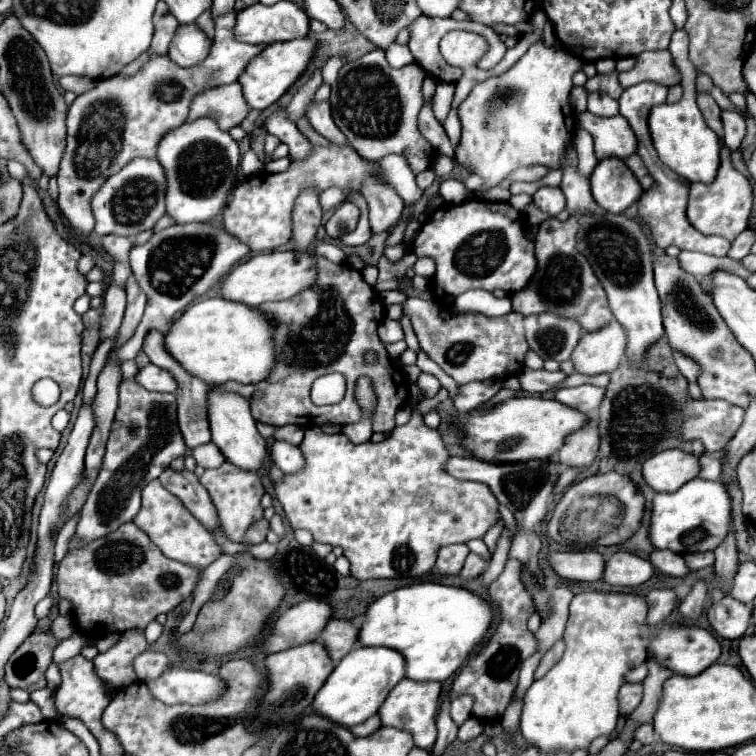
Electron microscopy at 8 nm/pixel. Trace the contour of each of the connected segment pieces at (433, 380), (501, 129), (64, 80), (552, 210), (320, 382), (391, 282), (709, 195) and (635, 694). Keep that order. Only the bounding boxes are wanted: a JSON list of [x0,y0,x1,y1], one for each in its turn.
[[417,373,441,399],[456,42,582,190],[58,76,96,94],[532,186,566,218],[312,374,346,404],[376,252,416,290],[688,146,752,240],[618,682,642,716]]

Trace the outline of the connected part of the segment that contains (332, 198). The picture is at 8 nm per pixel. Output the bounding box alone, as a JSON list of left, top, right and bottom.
[320,188,344,212]

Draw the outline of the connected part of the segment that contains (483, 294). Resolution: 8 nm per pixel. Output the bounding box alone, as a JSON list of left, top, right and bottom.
[452,290,512,316]

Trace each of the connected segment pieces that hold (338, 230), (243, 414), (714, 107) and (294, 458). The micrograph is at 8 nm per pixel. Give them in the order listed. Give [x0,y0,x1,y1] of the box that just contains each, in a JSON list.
[[326,202,360,240],[208,388,268,472],[696,92,722,138],[270,442,306,474]]

